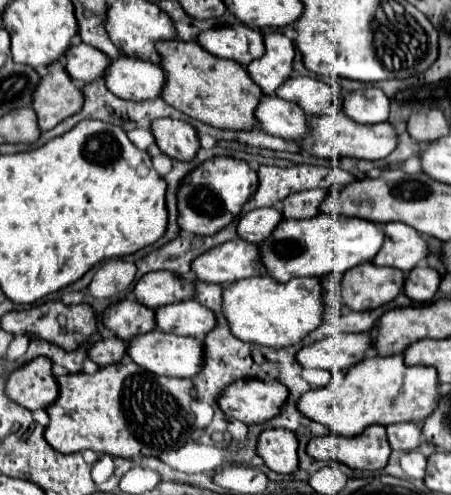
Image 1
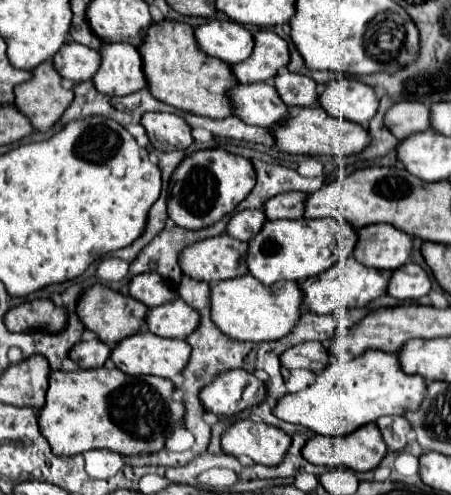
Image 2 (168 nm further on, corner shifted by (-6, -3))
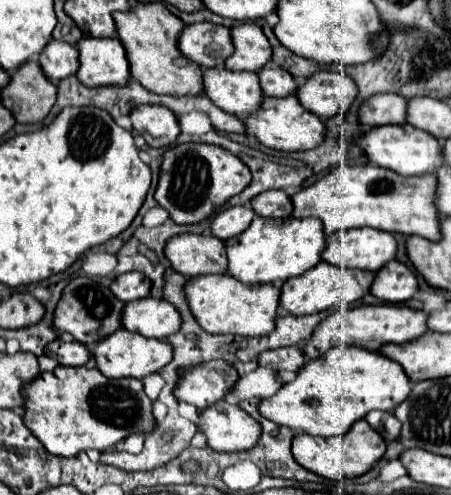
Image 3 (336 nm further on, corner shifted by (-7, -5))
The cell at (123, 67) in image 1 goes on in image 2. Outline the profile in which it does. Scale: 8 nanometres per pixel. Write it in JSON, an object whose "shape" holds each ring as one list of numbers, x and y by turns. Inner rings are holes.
{"shape":[[103,43,101,67,93,77,97,91,105,95,131,95,147,89,141,53,127,43]]}

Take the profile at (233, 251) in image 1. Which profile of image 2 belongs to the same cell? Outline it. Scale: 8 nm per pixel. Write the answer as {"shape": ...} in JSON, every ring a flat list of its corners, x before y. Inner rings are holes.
{"shape":[[219,235,189,245,181,253,179,263,185,275,207,283,219,283,247,273,245,255,247,243,231,239,229,235]]}

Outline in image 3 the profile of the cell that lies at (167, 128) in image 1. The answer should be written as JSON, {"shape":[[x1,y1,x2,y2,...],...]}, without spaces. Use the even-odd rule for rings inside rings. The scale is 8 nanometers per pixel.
{"shape":[[140,105,130,113,130,121,150,147,170,147,180,135,176,115,162,105]]}

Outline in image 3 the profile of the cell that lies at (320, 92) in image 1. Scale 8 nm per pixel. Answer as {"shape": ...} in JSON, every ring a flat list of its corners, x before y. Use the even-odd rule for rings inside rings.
{"shape":[[264,65,264,69,258,71,260,77,260,89,264,89,264,95,268,97,288,97,296,91,296,81,288,71,276,65]]}

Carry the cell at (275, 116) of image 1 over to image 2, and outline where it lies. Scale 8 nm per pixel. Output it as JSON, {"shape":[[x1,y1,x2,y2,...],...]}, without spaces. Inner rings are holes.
{"shape":[[239,83,235,91,231,91,231,99,235,99,235,115,247,125,273,129,277,123,287,119,289,107,279,99,275,87,269,83]]}

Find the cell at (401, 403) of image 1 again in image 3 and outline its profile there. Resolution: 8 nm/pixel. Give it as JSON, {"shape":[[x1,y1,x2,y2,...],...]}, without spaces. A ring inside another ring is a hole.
{"shape":[[338,345,324,353,324,357,306,361,294,381,284,383,272,397,260,401,258,411,262,417,276,425,286,425,292,431,332,437,344,435,354,421,372,409,394,411,410,395,410,389,410,379,396,361,366,349]]}

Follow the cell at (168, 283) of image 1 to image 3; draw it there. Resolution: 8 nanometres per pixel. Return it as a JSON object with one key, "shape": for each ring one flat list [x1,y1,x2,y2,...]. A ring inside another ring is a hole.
{"shape":[[122,273,110,285,116,299,128,303,134,299,144,299,150,295,150,281,144,273]]}

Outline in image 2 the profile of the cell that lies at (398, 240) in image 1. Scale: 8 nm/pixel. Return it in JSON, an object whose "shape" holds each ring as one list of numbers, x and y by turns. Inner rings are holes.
{"shape":[[389,223,367,225,359,229,359,243,353,257,365,267,395,271,411,259,413,237]]}

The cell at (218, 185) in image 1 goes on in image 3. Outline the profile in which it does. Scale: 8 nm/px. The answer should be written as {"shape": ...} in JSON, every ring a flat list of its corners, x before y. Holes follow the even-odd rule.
{"shape":[[194,143,190,147,174,145,164,153,154,199,170,213,172,221,180,225,198,223,210,217,230,197,240,193,248,183,250,169,230,151,206,143]]}

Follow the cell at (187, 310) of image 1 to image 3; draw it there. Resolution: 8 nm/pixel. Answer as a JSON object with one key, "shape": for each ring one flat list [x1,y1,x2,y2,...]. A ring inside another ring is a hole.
{"shape":[[138,299,124,303,124,329,144,337,166,339,180,329,180,315,174,305,164,299]]}

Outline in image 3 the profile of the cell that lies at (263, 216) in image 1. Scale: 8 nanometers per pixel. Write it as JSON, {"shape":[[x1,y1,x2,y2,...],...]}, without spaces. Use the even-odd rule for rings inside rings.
{"shape":[[236,205,236,207,228,207,224,211,220,211,212,225,210,231,212,235,216,235,218,239,228,239,228,237,236,237,238,233,242,233,244,229,248,229,248,225,254,219,254,211,248,205]]}

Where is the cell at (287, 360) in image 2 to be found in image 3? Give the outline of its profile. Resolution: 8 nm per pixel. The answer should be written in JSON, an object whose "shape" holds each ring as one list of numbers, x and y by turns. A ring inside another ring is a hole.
{"shape":[[280,347,258,355,258,365,266,365,274,371,298,371,304,363,306,359,298,347]]}

